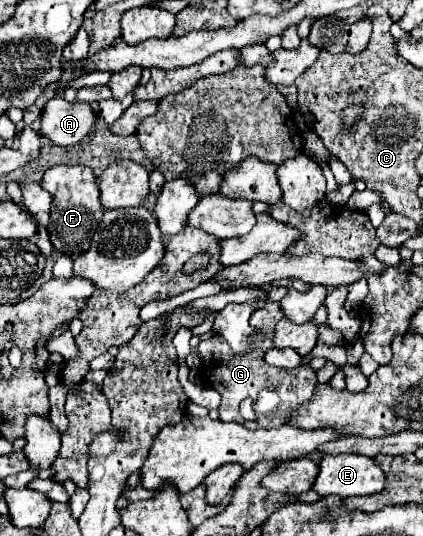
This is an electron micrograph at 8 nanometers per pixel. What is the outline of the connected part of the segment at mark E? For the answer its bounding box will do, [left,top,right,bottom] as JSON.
[313,455,385,497]

